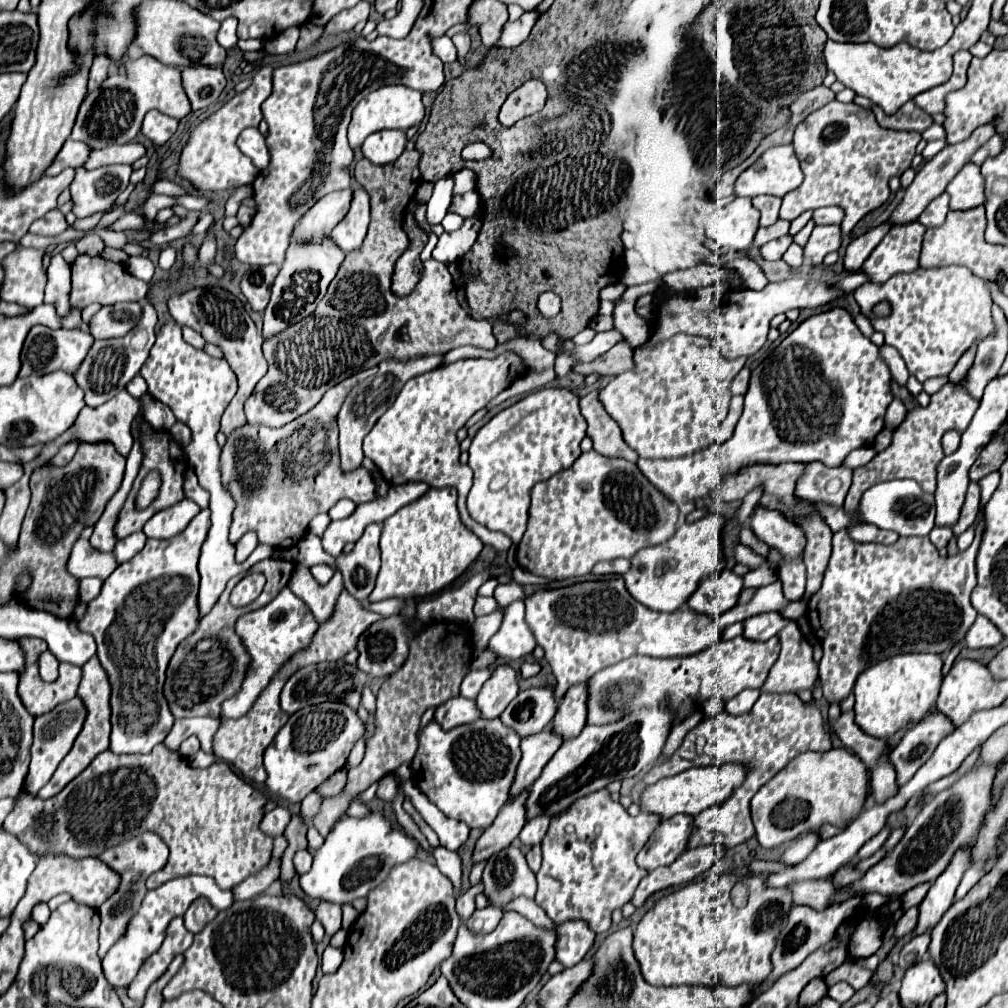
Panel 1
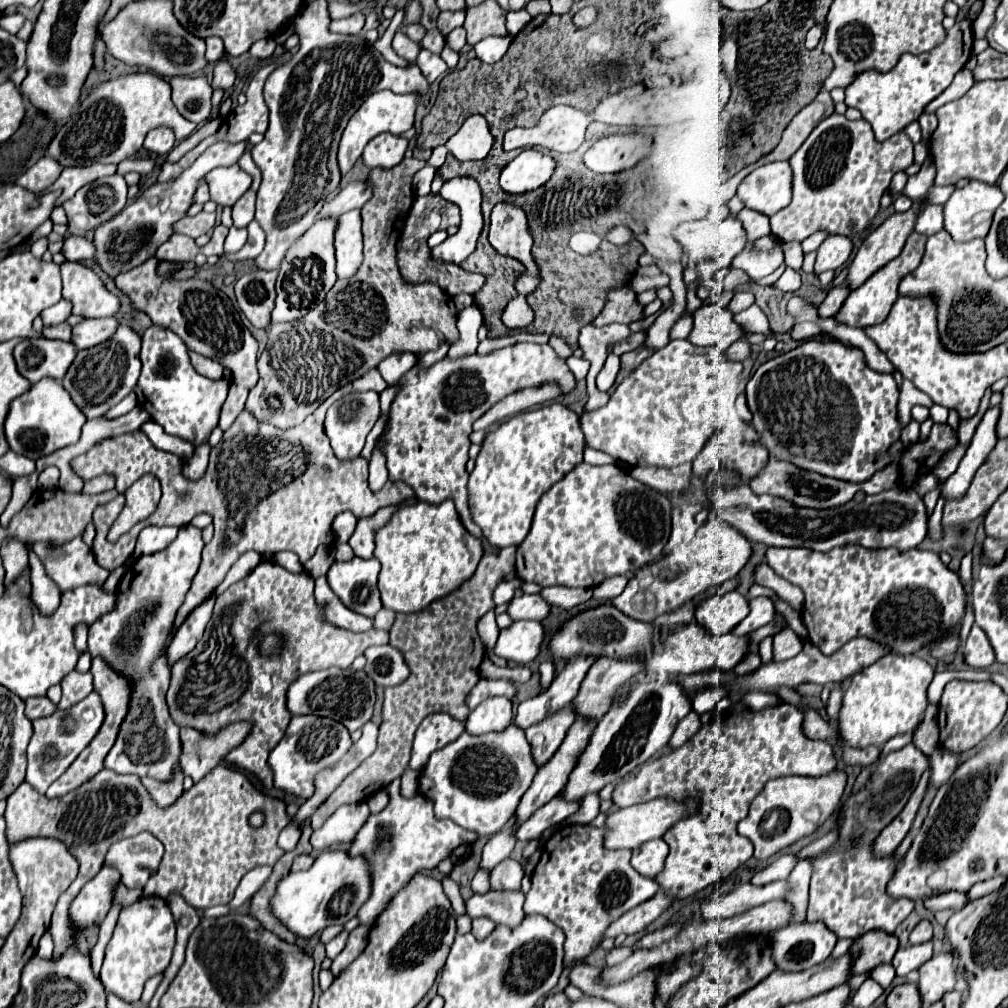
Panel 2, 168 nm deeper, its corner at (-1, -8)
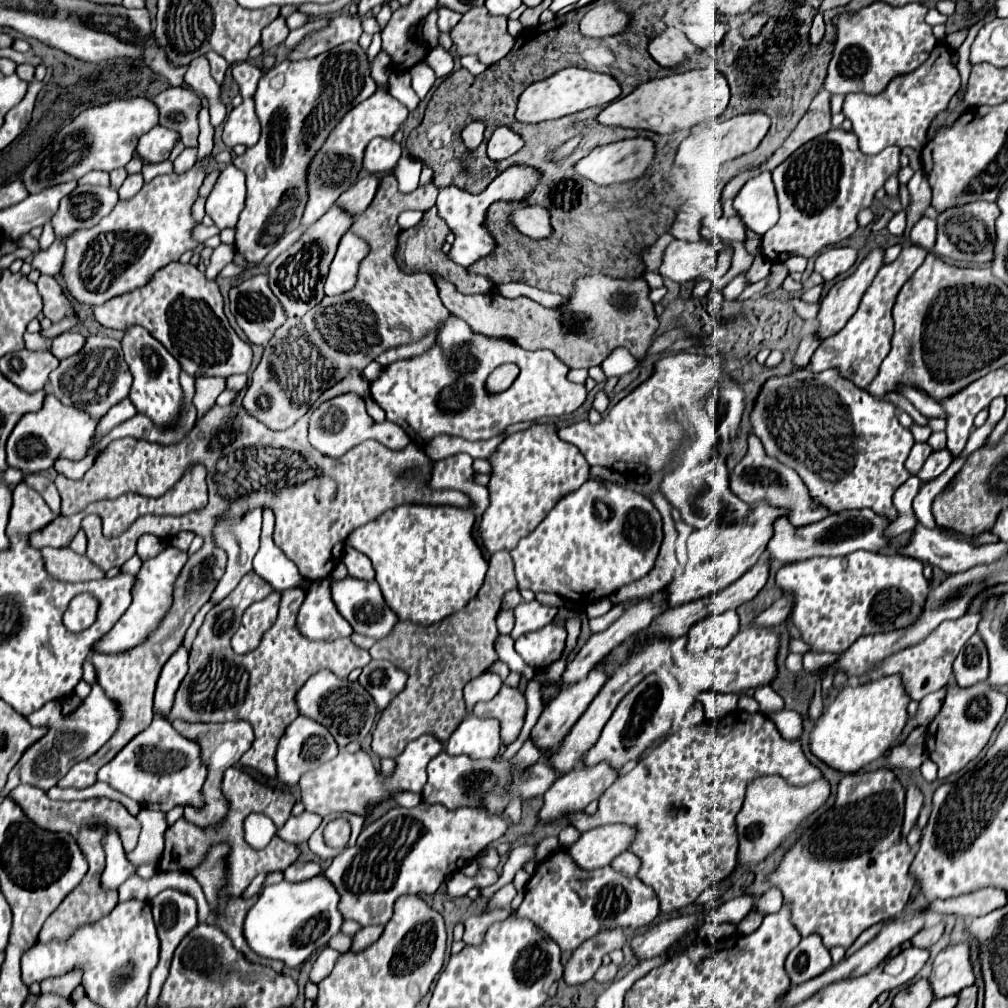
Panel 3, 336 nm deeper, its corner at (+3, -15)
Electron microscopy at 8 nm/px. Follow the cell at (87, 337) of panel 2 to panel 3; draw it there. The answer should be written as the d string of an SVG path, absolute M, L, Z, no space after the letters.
M66 331L58 337L52 339L52 345L50 345L50 353L56 357L56 359L64 359L64 357L70 357L74 353L80 351L80 347L84 345L84 339L80 333L76 331Z

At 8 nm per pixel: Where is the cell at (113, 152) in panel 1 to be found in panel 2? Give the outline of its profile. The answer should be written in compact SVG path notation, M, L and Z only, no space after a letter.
M90 164L90 166L78 166L78 168L66 168L60 178L56 180L56 184L52 184L52 188L48 190L62 190L60 196L60 204L68 198L74 196L74 192L78 192L82 186L92 184L94 180L102 178L102 176L112 176L116 174L116 164Z

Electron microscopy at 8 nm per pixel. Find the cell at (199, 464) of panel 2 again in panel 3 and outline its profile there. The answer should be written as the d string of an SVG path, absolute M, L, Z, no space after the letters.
M212 377L212 379L196 379L196 395L194 395L194 405L198 409L198 417L204 415L214 403L216 397L226 389L226 379L224 377Z

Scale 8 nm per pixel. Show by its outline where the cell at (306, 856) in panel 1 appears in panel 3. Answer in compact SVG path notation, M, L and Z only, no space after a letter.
M296 861L292 863L286 871L284 871L284 879L290 881L290 883L298 883L298 881L306 881L306 879L312 879L316 875L322 873L322 867L316 863L316 861Z

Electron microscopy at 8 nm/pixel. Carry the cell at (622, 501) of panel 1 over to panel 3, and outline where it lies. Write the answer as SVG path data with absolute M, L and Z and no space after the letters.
M590 479L572 495L560 499L548 517L512 551L516 565L516 581L520 589L534 593L556 593L558 597L570 599L578 605L610 597L622 585L634 583L654 569L662 543L662 517L652 501L636 491L618 487L616 483L598 483Z

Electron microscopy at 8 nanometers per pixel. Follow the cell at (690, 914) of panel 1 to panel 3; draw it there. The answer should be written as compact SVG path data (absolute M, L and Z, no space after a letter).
M610 963L610 965L602 965L602 967L596 971L594 979L596 979L598 983L610 983L610 981L614 981L616 971L618 971L618 967L616 967L614 963Z

